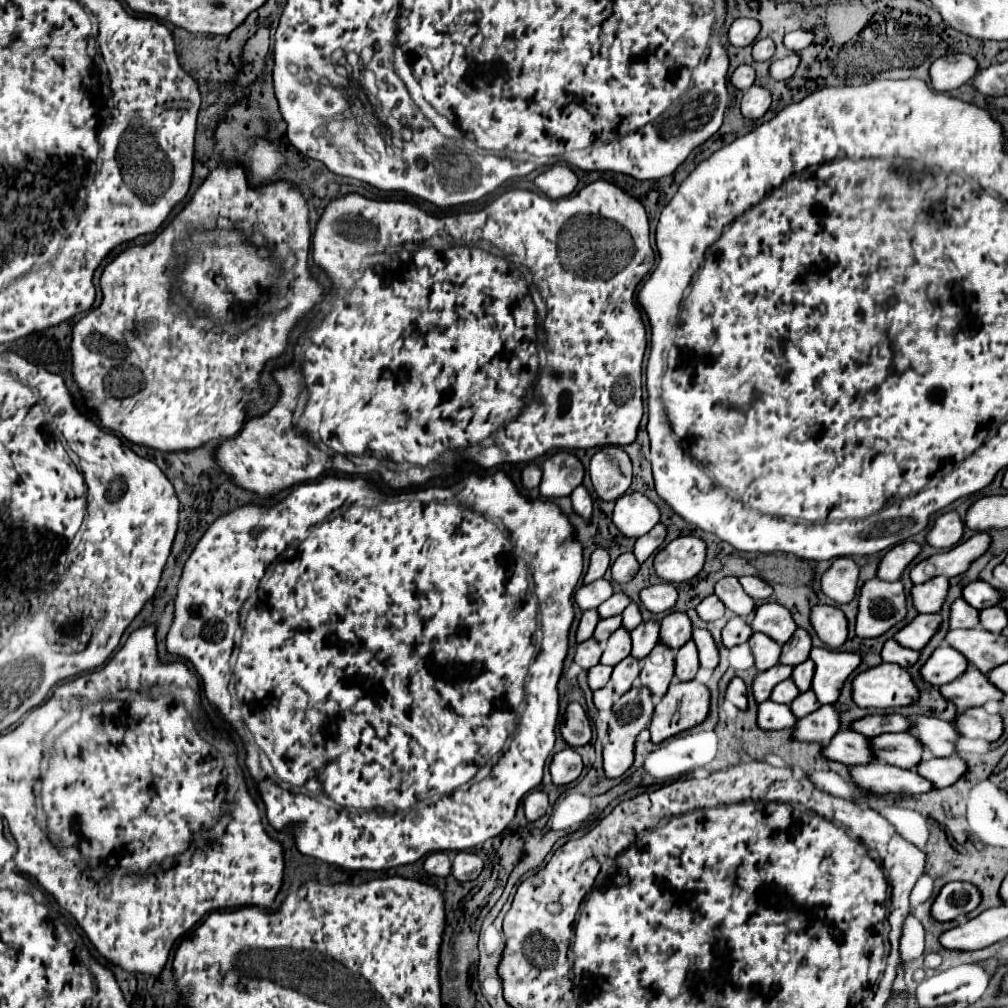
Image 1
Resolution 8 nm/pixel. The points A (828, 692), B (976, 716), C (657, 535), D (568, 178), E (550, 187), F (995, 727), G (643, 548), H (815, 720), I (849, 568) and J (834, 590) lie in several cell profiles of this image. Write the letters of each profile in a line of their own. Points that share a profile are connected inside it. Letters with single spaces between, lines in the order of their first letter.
A
B F
C G
D E
H
I J

